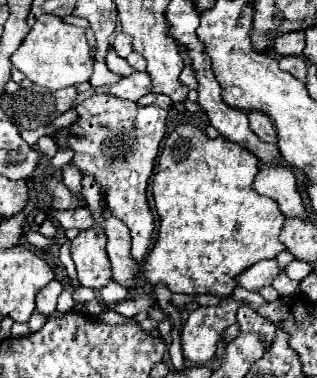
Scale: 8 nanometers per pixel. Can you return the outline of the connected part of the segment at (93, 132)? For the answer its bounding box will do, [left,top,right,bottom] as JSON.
[56,95,168,263]

